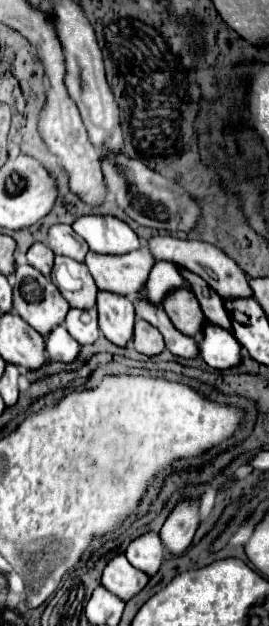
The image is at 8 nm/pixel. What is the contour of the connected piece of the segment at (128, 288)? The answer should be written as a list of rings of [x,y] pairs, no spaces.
[[[144,245],[138,251],[126,255],[98,255],[94,251],[88,251],[84,263],[92,273],[98,289],[114,291],[118,295],[134,299],[134,295],[148,279],[154,257]]]

